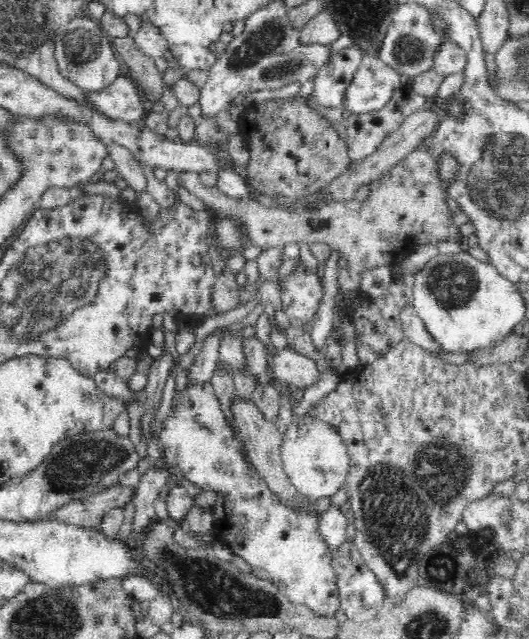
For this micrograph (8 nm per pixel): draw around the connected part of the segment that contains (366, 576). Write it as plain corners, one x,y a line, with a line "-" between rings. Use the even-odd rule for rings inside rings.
346,540
336,546
336,549
332,551
330,564
334,572
336,592
338,593
340,604
338,608
341,608
343,613
353,621
373,617
383,607
382,588
378,586
377,579
369,573
362,555
354,547
354,542
349,543

